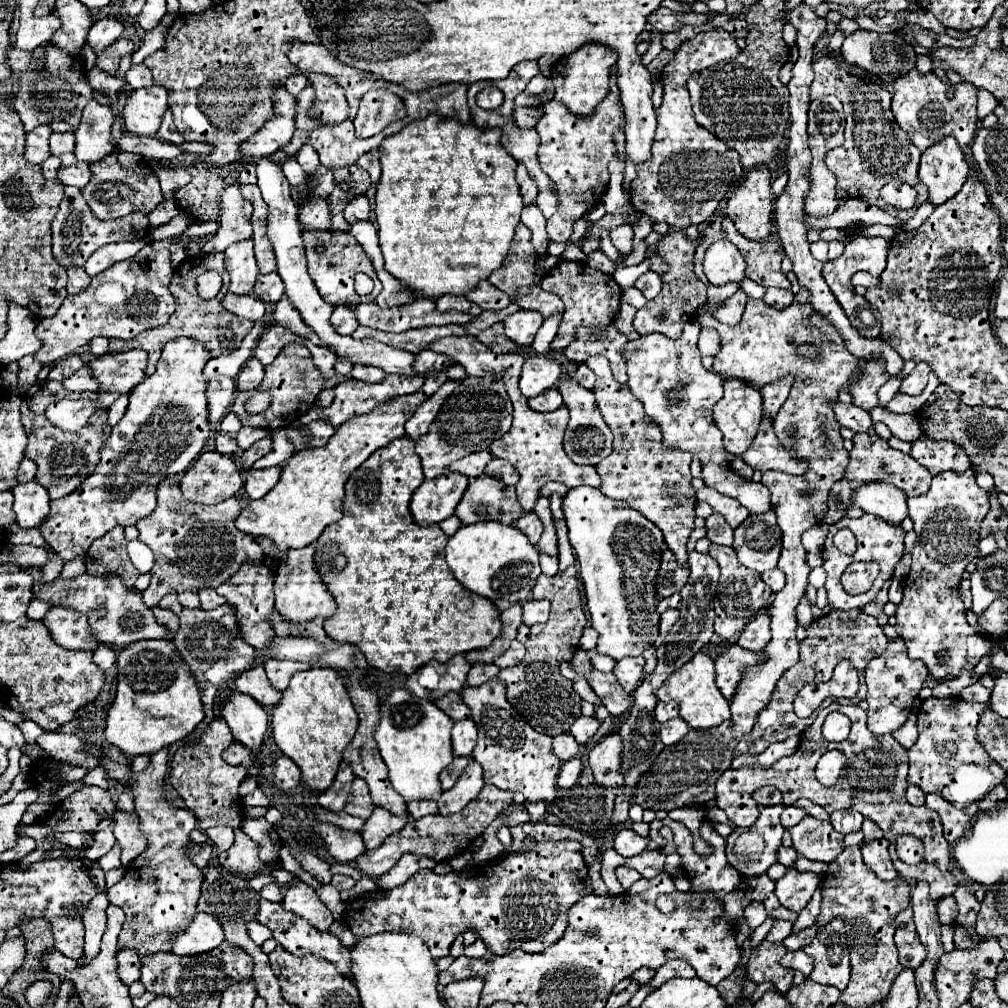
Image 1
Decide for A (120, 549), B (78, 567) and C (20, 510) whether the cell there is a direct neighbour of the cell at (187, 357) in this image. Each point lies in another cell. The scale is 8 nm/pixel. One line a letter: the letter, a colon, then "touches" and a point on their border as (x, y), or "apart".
A: touches (102, 536)
B: touches (73, 558)
C: touches (48, 515)

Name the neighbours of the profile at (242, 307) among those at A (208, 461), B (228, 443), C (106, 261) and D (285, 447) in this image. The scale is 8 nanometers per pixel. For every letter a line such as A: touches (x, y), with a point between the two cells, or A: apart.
A: apart
B: apart
C: apart
D: apart

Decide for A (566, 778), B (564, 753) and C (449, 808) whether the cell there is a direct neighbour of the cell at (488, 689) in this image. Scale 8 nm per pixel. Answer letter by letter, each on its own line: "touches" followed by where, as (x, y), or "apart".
A: touches (558, 775)
B: touches (554, 752)
C: touches (481, 768)

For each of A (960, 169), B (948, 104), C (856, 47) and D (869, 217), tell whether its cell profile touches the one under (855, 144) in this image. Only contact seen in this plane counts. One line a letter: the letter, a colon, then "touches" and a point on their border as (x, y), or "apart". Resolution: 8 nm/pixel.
A: touches (918, 169)
B: touches (898, 123)
C: touches (859, 67)
D: touches (869, 202)

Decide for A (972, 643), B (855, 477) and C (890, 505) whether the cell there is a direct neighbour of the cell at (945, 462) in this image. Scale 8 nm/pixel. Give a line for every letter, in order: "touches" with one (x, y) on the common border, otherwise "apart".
A: touches (951, 469)
B: touches (925, 467)
C: apart

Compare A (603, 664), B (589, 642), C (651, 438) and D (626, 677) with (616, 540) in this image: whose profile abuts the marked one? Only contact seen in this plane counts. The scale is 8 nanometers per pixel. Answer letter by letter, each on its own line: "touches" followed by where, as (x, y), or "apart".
A: touches (605, 655)
B: touches (597, 634)
C: touches (638, 512)
D: touches (629, 656)

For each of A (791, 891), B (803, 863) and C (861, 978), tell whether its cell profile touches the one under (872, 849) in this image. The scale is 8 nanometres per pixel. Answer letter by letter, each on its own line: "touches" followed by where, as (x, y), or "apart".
A: apart
B: apart
C: touches (872, 870)

